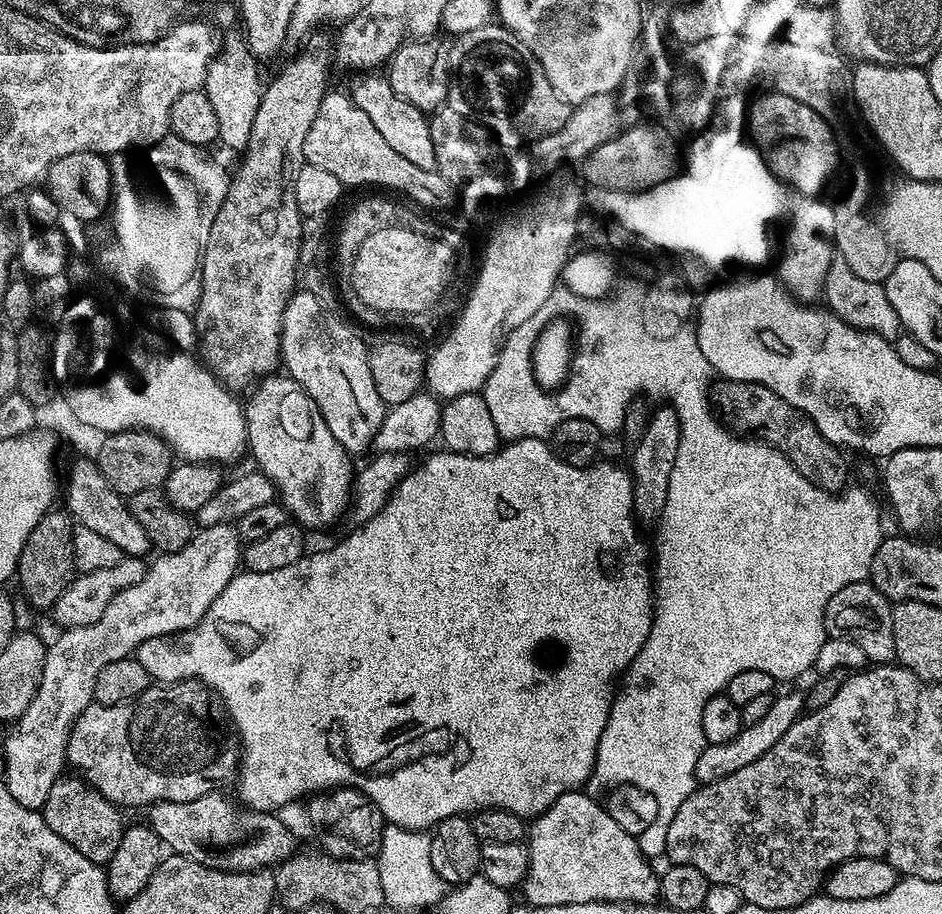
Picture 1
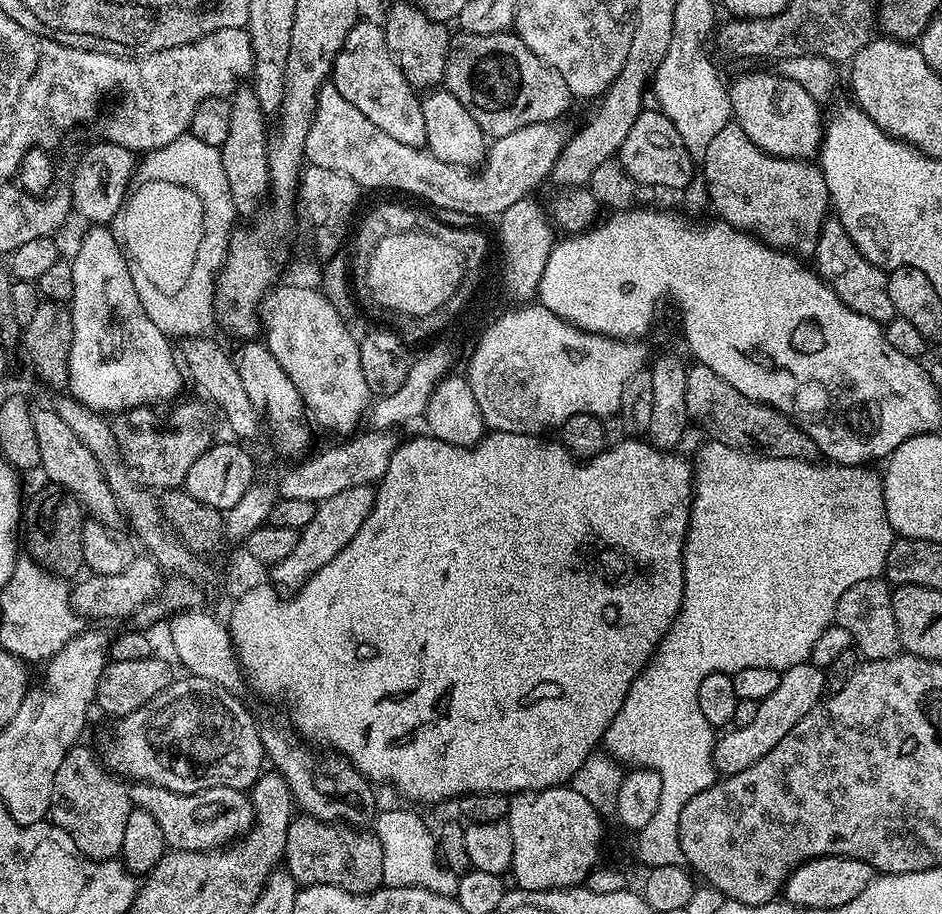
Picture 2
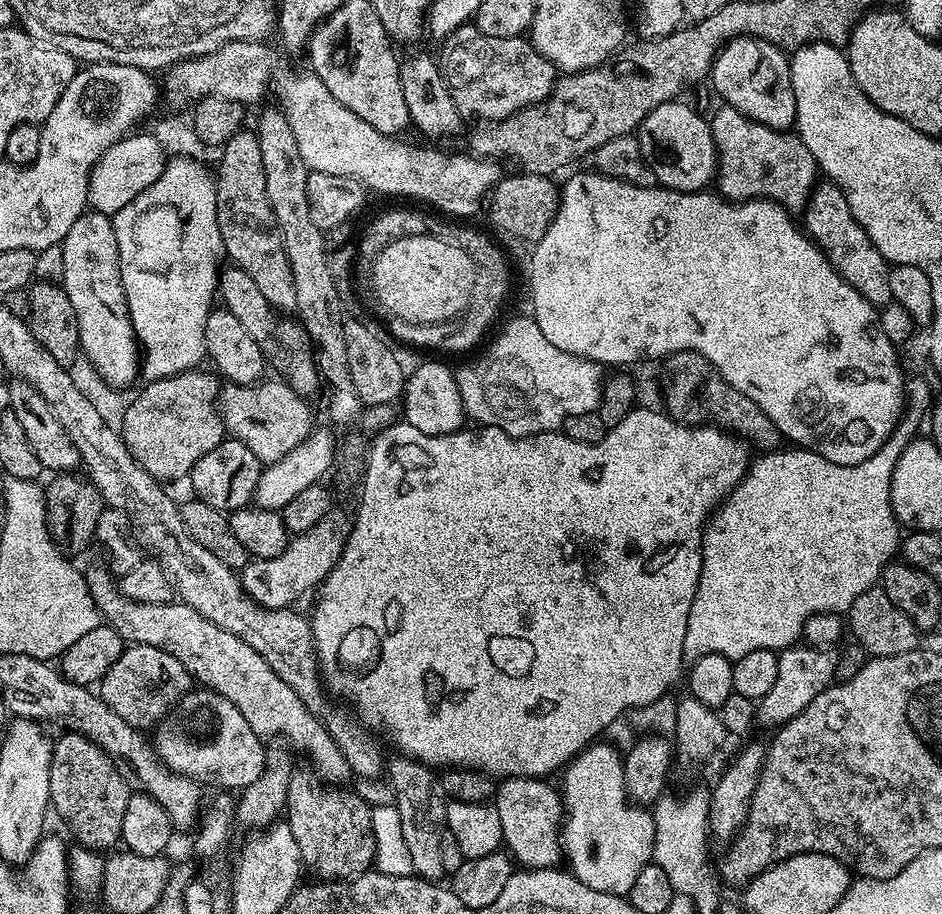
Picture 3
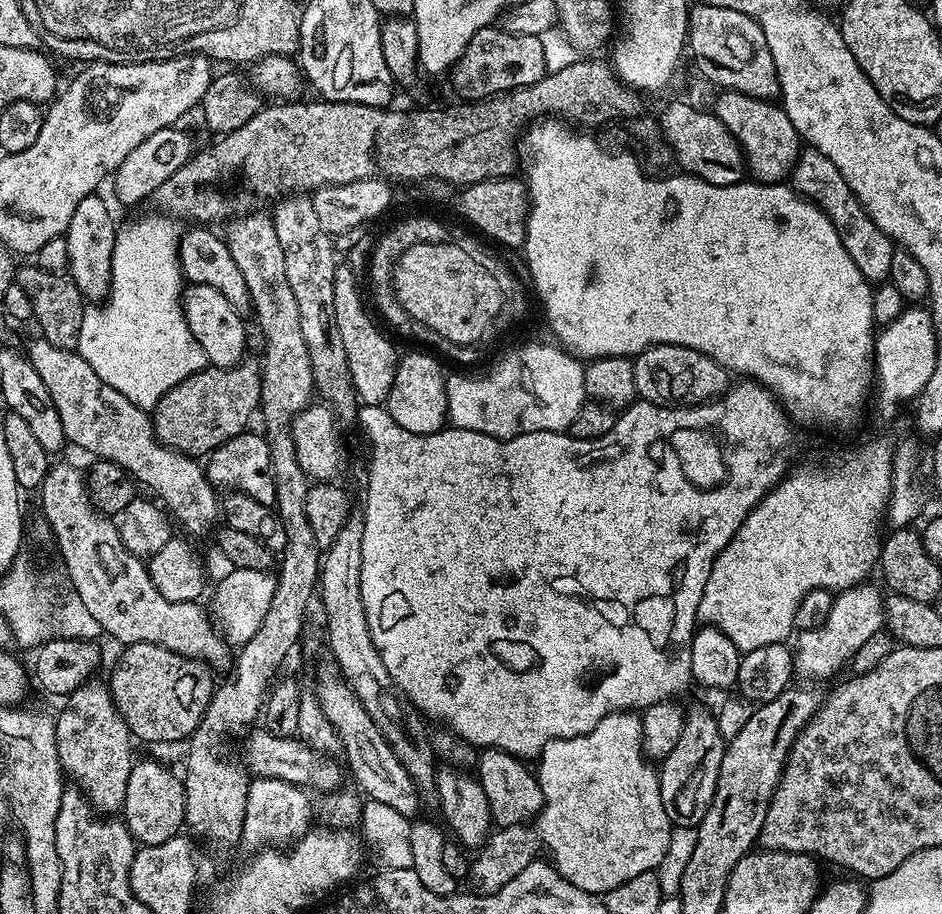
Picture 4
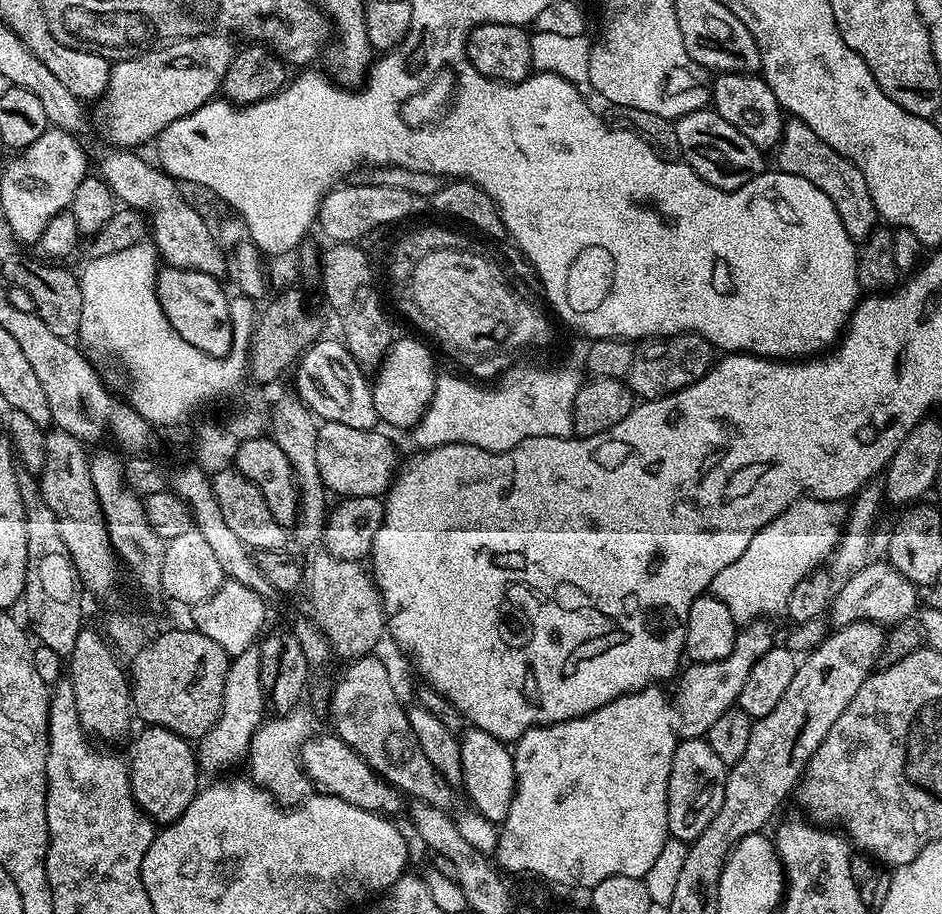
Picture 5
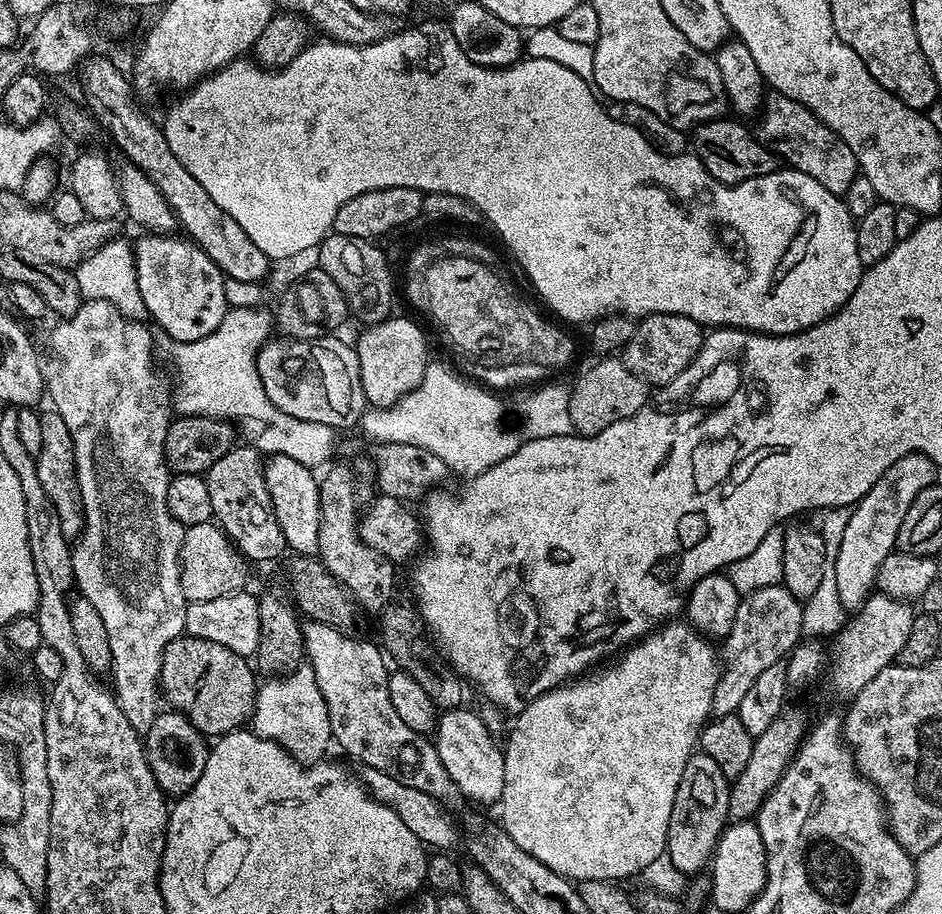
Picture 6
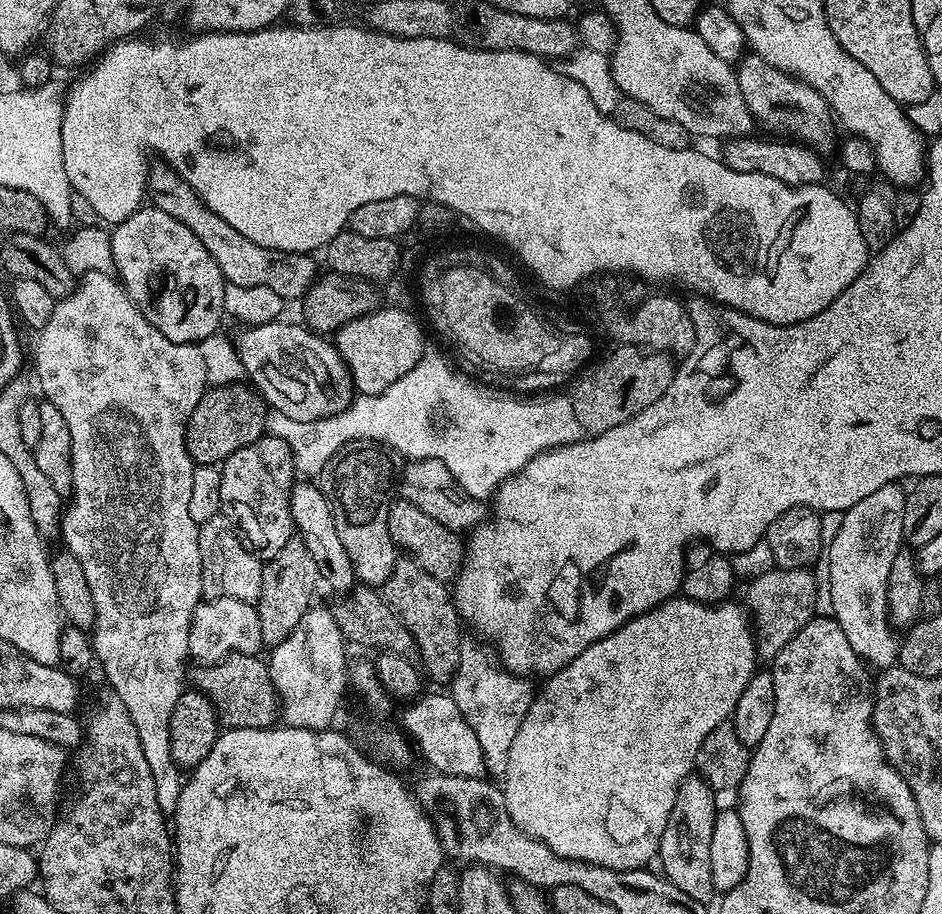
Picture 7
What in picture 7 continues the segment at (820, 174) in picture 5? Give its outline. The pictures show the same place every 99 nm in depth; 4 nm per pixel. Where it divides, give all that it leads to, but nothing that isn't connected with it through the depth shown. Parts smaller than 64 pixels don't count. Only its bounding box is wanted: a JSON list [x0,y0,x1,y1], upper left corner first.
[735,54,837,154]

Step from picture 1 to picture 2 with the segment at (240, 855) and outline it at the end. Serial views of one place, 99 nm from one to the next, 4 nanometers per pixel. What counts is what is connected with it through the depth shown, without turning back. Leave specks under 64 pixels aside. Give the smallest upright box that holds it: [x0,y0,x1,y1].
[128,782,254,852]

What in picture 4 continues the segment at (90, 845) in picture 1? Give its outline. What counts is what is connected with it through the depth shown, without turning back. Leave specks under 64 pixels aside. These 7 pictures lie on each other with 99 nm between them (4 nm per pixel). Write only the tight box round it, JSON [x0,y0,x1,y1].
[55,679,134,814]

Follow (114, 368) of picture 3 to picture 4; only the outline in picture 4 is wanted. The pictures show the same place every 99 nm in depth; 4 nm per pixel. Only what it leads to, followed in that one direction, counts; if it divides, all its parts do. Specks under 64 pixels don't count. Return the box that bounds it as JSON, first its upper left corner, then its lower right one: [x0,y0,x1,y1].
[66,194,118,302]

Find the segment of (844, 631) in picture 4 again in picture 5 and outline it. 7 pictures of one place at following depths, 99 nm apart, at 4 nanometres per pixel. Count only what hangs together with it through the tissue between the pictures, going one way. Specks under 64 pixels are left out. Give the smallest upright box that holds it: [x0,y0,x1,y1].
[830,562,918,628]

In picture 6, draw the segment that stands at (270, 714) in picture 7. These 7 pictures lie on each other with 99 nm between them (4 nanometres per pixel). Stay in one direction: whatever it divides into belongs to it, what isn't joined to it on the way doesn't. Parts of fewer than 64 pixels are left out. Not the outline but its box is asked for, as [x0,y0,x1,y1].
[160,634,258,738]

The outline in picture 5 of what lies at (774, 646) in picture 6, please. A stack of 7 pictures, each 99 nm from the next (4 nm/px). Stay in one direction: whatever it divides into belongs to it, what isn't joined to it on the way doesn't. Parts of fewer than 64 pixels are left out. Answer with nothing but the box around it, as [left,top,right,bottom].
[674,621,774,739]

